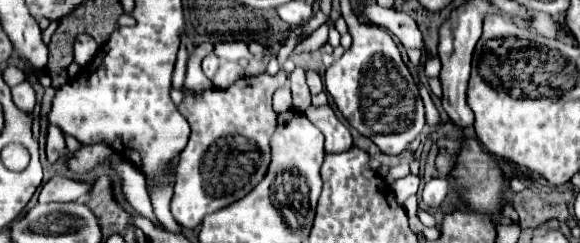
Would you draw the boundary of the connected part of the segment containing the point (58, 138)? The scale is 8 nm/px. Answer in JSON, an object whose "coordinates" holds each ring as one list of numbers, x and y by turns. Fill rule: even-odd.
{"coordinates":[[48,125,48,135,46,135,46,157,50,163,54,163,60,157,60,151,66,149,64,133,56,125]]}

